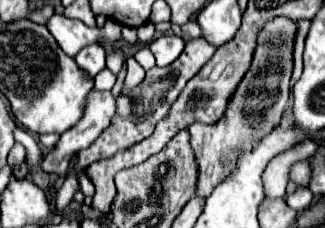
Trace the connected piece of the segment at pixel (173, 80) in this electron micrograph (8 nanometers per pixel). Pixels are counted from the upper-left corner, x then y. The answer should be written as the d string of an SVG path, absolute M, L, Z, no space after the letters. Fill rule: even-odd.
M199 37L199 39L191 39L191 41L185 45L181 57L179 57L175 63L171 63L171 65L165 67L165 69L159 69L159 67L149 69L147 75L145 75L145 79L143 79L137 87L133 87L133 89L129 89L127 93L121 93L121 95L117 97L117 111L115 111L115 115L113 115L113 119L111 119L111 127L107 127L107 129L93 141L91 147L87 147L87 149L83 149L83 151L79 151L79 153L75 155L77 159L75 159L75 163L73 163L73 167L75 167L75 171L77 171L77 179L79 179L81 191L83 191L86 197L93 197L95 193L93 183L88 176L85 175L87 165L91 165L91 163L97 161L97 159L105 159L105 157L109 157L109 155L115 155L117 151L127 149L127 147L135 145L137 141L143 141L145 137L149 137L149 135L153 133L157 121L161 121L161 119L169 113L171 105L173 105L175 99L179 97L179 93L183 91L183 87L187 85L187 81L189 81L193 75L199 73L199 69L213 57L213 53L215 53L215 47L213 47L211 43L205 43L205 39L201 39L201 37Z

